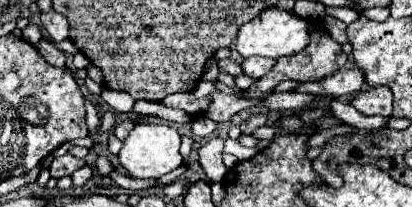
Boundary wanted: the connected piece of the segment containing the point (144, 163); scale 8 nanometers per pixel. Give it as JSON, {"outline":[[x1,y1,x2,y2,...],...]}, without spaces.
{"outline":[[135,124,129,138,123,142,119,152,119,162,127,170,131,178,159,178,183,164,183,156,179,152,181,136,173,126,157,126,157,124]]}

